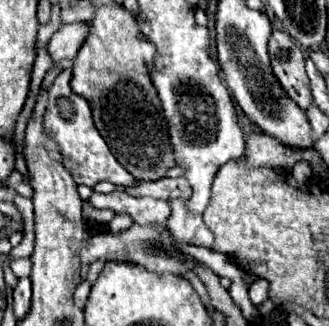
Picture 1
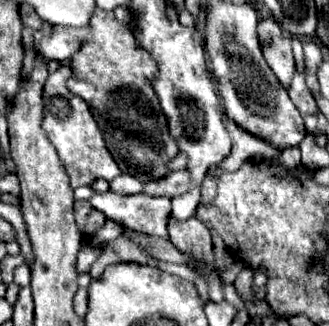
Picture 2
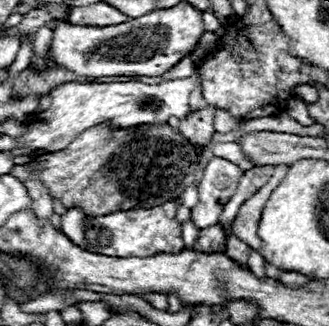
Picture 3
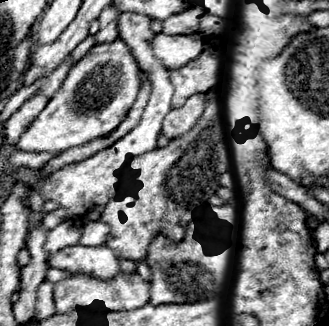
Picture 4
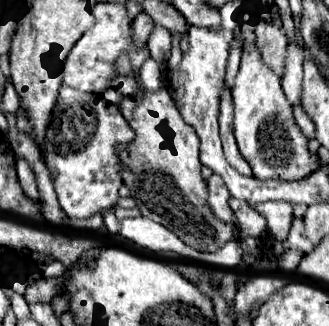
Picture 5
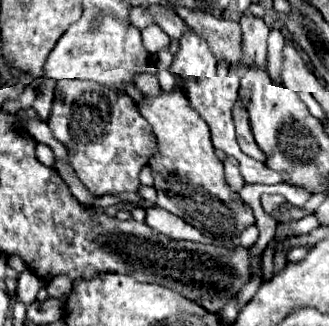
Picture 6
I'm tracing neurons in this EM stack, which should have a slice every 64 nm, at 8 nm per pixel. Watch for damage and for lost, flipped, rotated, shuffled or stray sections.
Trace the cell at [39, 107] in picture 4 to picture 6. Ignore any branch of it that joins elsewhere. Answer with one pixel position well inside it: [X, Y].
[255, 33]

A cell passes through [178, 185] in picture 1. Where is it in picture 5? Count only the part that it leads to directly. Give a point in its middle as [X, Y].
[219, 195]

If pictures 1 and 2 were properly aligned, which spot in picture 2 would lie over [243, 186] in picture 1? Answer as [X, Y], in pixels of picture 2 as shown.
[234, 178]

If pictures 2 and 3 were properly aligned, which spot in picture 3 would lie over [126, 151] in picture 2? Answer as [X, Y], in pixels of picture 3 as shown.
[157, 186]

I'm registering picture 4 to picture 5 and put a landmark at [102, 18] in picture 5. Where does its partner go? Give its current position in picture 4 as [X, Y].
[68, 298]

